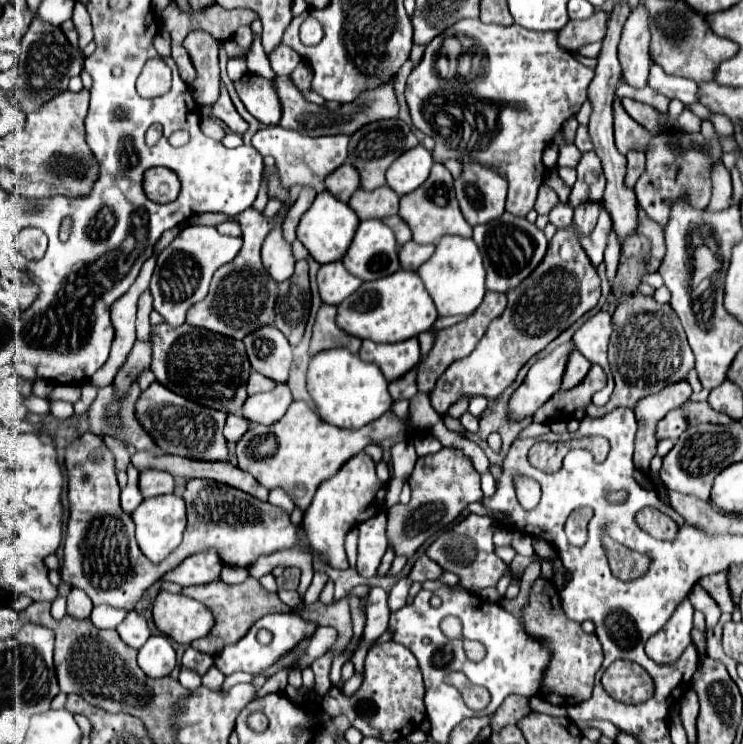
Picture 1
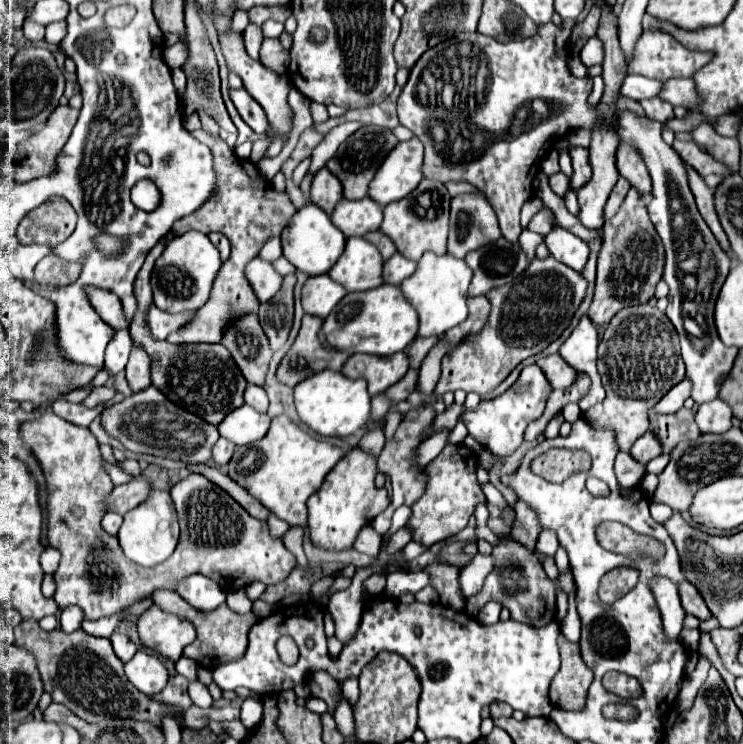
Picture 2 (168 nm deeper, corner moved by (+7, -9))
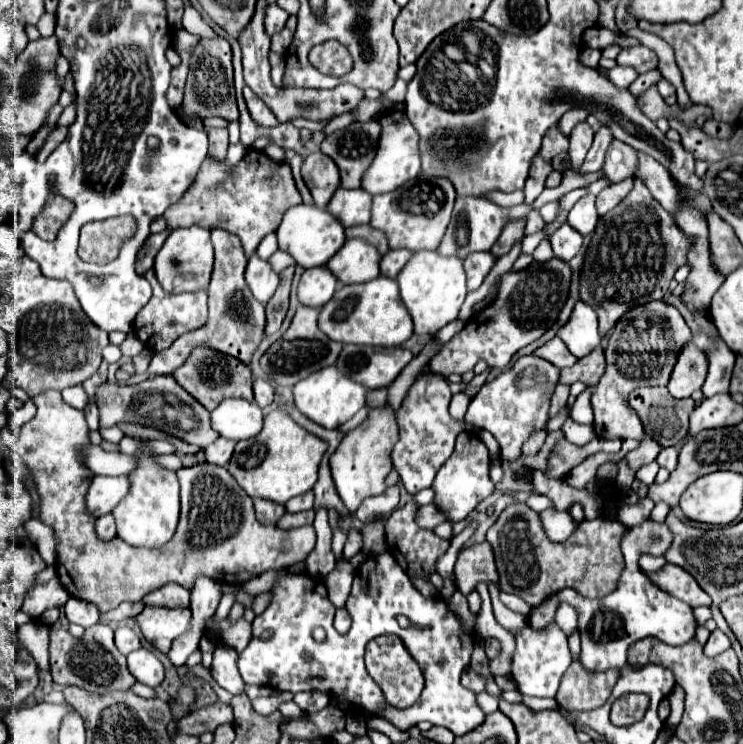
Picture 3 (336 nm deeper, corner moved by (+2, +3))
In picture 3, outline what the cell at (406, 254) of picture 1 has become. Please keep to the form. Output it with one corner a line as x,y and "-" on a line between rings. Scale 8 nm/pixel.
389,250
381,258
381,272
387,278
397,278
397,274
403,270
403,266
411,260
413,252
411,250

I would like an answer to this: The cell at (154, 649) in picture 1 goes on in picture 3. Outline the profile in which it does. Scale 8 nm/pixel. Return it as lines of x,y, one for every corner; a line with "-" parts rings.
139,648
127,656
127,668
137,678
137,682
157,688
165,680
165,668
159,658
145,648

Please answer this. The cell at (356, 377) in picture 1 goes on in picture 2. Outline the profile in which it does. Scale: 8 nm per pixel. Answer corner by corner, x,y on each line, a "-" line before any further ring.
316,372
294,388
296,412
320,436
350,436
370,420
370,394
364,380
350,380
342,372

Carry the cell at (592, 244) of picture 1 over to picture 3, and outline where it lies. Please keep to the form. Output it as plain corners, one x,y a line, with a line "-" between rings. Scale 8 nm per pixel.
565,222
563,226
559,226
559,228
551,234
549,242
551,242
551,246
553,246
555,256
561,258
561,260
565,260
565,262
569,262
569,260
571,260
573,256
577,256
577,252
581,250
581,246
583,246
583,236

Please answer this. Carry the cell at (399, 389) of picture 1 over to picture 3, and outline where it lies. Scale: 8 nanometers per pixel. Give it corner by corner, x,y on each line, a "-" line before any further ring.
363,406
363,408
361,408
361,410
359,410
359,412
349,420
349,422
345,422
343,426
339,426
339,430
341,430
341,432
349,432
349,430
357,428
357,426
367,418
369,412
371,412
371,408
369,408
369,406

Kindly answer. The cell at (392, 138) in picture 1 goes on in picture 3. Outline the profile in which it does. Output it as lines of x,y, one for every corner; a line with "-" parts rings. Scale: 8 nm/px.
371,120
355,122
323,140
321,152
339,166
341,188
361,188
361,178
377,154
379,138
381,126

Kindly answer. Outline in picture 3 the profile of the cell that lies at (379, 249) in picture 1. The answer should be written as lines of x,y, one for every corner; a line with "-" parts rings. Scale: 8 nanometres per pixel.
353,238
347,240
343,248
327,262
327,268
337,276
341,284
355,284
381,276
379,262
381,254
373,244
363,238

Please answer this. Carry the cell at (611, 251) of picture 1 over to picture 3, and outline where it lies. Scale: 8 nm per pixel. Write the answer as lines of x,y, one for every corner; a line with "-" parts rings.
553,126
553,128
547,132
547,136
545,136
543,144
541,144
539,156
541,156
547,164
551,164
553,156
555,156
557,152
565,152
567,148
569,148
569,140
567,140
565,136
561,136
561,132
559,132
557,126

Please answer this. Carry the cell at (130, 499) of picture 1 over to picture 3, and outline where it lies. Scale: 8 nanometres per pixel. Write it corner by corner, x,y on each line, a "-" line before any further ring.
105,514
105,516
97,518
95,528
97,528
97,534
99,534
103,540
113,538
115,532
117,532
117,526
115,526
115,518
113,518
113,514

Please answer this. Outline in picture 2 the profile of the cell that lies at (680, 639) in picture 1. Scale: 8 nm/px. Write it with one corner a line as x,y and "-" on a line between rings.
660,576
652,578
650,588
652,588
656,604
658,604
660,612
662,612
666,636
670,640
676,640
680,636
682,620
684,620
684,610
682,610
682,604
680,604
678,588
668,578
660,578

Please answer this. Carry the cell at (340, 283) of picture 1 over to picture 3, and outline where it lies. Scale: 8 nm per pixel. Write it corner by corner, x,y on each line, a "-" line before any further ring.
315,266
315,268
307,268
301,276
299,282
299,302
305,306
313,306
313,308
321,308
323,304
327,304
335,290
337,290
337,278
331,274
331,270
327,266

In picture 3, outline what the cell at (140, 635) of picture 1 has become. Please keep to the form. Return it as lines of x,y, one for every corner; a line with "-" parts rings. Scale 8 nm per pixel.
121,626
115,630
115,644
119,648
121,654
129,654
137,648
141,648
141,642
139,642
139,636
129,628
129,626

